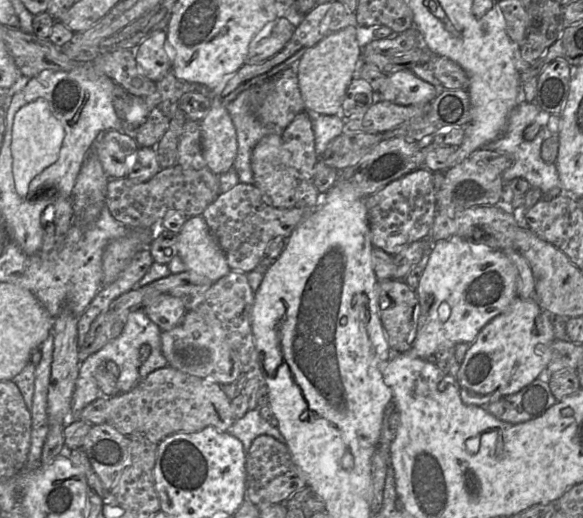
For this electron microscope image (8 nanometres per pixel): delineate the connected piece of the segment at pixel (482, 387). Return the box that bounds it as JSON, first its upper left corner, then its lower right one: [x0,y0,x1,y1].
[456,297,555,406]

